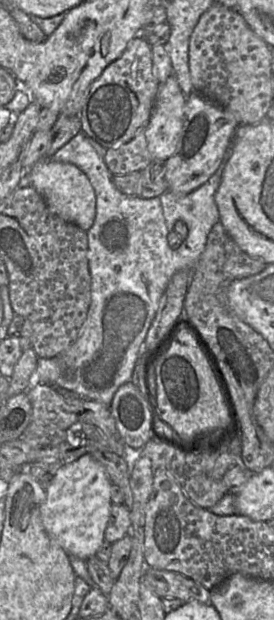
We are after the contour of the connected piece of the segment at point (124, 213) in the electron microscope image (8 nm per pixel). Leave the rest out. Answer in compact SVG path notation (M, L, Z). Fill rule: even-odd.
M83 132L59 149L51 158L57 162L76 165L89 179L96 196L96 216L87 231L88 263L91 274L91 304L86 320L81 326L76 341L63 353L53 358L39 358L33 374L33 383L58 386L76 393L78 396L102 403L110 408L116 391L131 381L140 349L148 330L156 316L160 299L172 276L182 269L194 269L205 250L208 235L213 226L220 222L215 194L220 186L222 174L229 161L235 142L226 150L221 164L210 179L189 194L167 191L159 197L145 199L121 193L113 183L113 174L108 170L103 158L86 141ZM176 221L187 225L188 236L181 246L172 250L168 244L168 233L174 231ZM70 369L72 378L66 378L64 371Z

